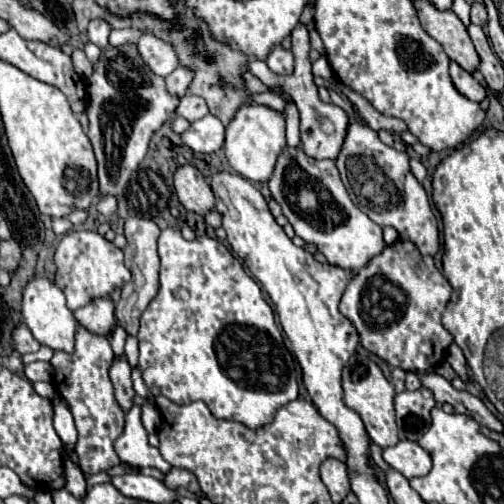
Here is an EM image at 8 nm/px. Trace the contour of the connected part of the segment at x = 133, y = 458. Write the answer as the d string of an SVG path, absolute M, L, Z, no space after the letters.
M135 405L125 415L125 431L115 441L115 451L123 463L135 467L155 467L163 473L171 469L171 465L161 457L159 449L147 443L147 431L141 423L141 409Z

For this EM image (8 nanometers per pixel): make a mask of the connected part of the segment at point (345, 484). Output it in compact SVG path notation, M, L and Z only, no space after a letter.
M325 459L321 463L321 481L329 489L333 503L341 503L347 497L347 493L351 491L347 467L339 459Z

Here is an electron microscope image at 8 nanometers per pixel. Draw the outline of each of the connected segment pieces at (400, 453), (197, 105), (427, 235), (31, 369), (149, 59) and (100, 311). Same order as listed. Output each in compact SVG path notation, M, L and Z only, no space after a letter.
M407 439L399 441L393 447L385 447L383 459L407 479L427 475L431 471L429 453L425 449L421 449L419 443L413 443L413 441L407 441Z
M183 95L183 97L181 97L181 103L179 103L179 107L177 107L177 113L183 115L187 121L193 123L193 121L205 117L205 115L209 113L209 109L207 109L205 99L201 99L201 97L197 97L197 95Z
M351 119L335 165L351 201L355 201L371 221L397 229L399 237L411 241L423 255L435 255L439 251L437 217L431 211L423 185L411 173L407 153L389 149L375 129Z
M35 361L25 365L25 377L35 383L35 381L51 381L53 379L53 367L45 361Z
M143 35L139 39L139 51L149 69L161 77L167 77L173 69L179 67L179 59L175 55L173 45L155 35Z
M95 299L87 303L85 307L75 311L75 319L79 321L81 327L87 331L109 337L111 331L115 329L115 315L113 315L113 301L109 299Z

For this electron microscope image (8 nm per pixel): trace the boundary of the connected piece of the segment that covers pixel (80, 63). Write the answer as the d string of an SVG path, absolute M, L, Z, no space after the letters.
M75 49L73 55L71 55L71 59L73 59L75 71L77 71L81 77L89 77L89 75L93 73L93 65L91 65L91 61L85 57L85 53L83 53L81 49Z

